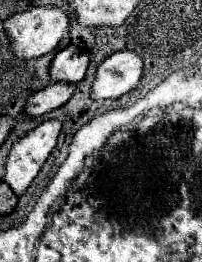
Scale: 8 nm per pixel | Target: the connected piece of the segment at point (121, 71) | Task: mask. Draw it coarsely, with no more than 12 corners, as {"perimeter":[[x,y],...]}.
{"perimeter":[[114,52],[98,66],[92,98],[120,98],[138,86],[144,62]]}

